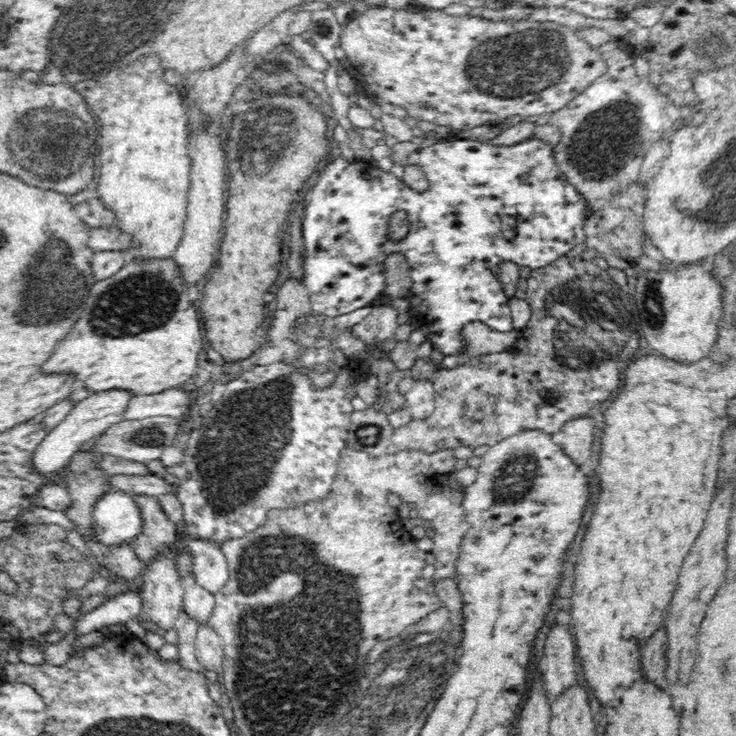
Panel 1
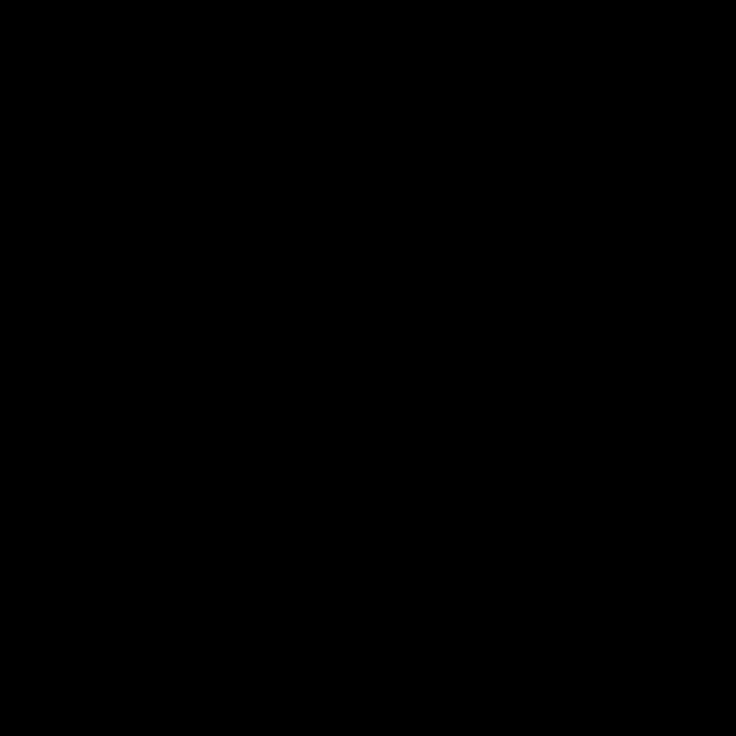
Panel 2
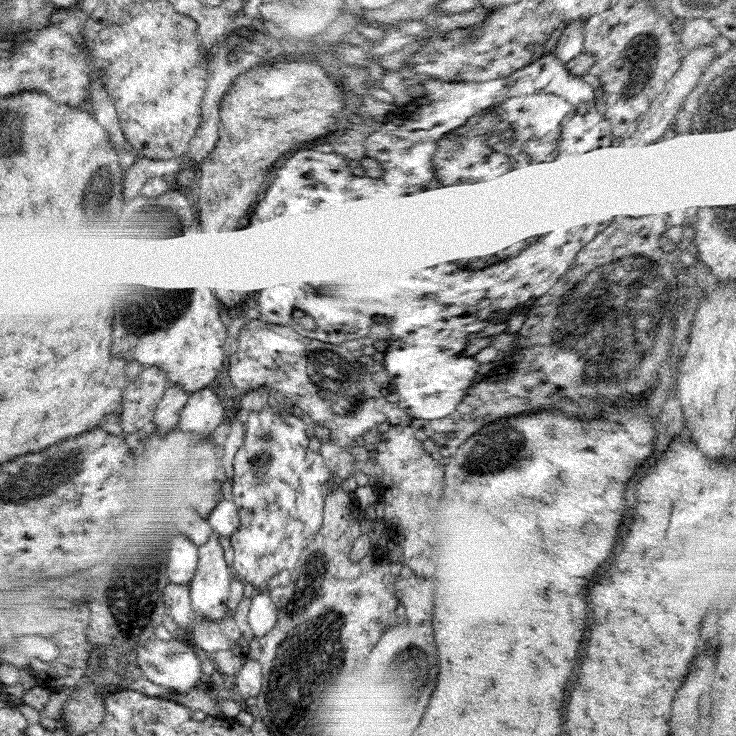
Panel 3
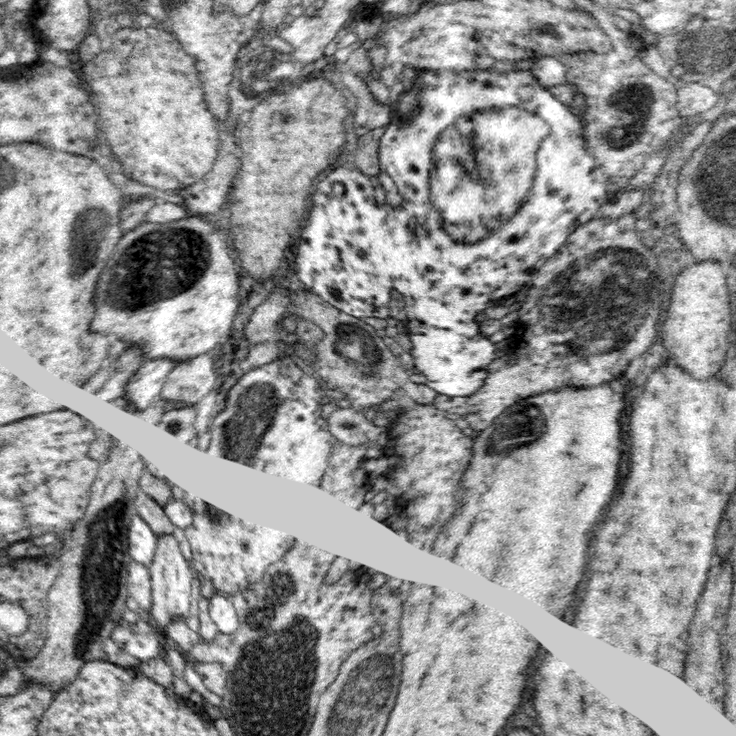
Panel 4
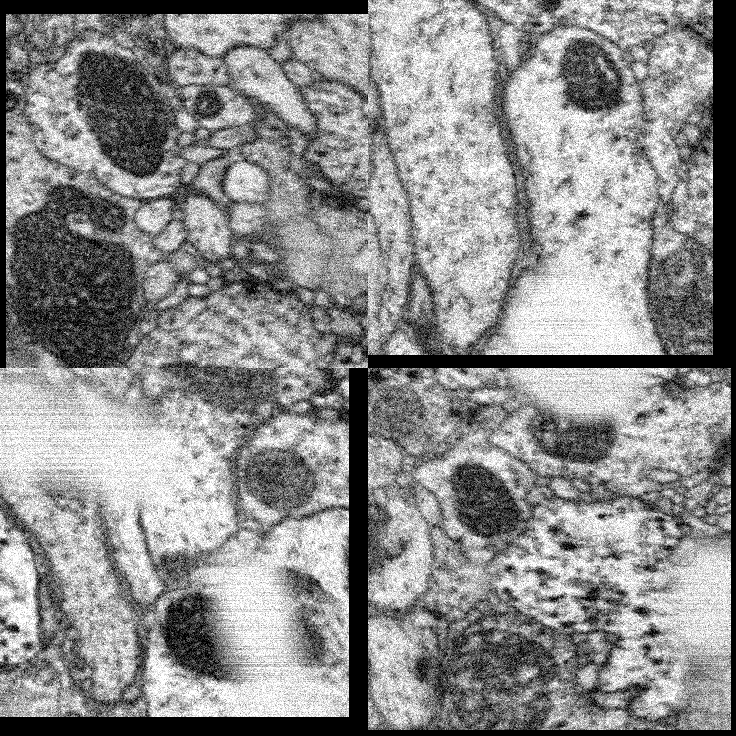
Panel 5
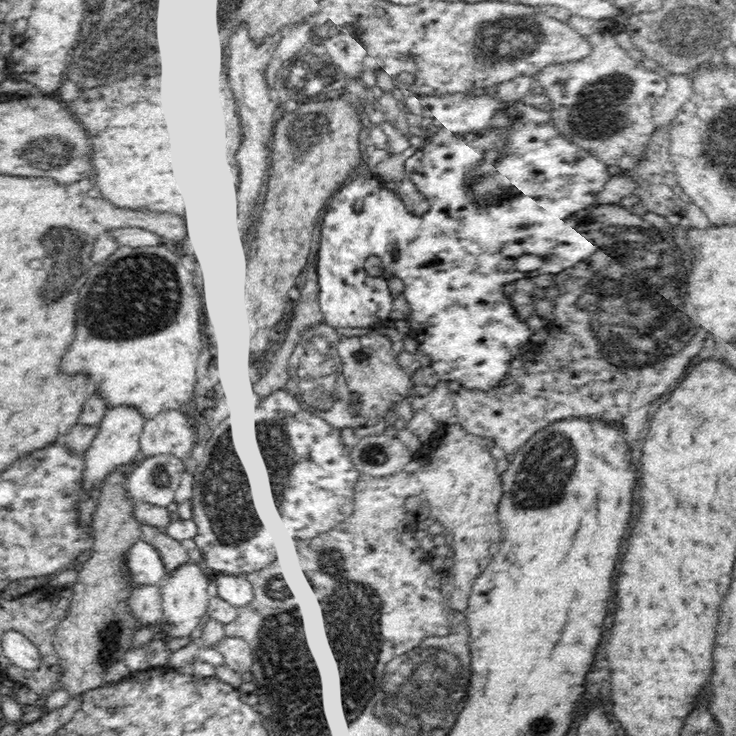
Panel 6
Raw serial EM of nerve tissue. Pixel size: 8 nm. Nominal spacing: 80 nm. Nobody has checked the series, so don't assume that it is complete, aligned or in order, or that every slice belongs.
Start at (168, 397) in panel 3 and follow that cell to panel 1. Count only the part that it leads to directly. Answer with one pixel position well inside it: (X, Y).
(93, 414)

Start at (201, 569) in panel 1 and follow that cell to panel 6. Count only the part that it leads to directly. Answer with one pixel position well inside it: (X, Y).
(234, 588)

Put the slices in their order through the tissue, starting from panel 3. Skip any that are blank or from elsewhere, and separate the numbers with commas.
3, 4, 6, 5, 1

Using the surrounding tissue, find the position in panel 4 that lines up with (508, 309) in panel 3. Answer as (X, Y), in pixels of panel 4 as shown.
(499, 297)

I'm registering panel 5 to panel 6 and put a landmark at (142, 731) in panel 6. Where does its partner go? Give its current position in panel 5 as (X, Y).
(246, 338)

